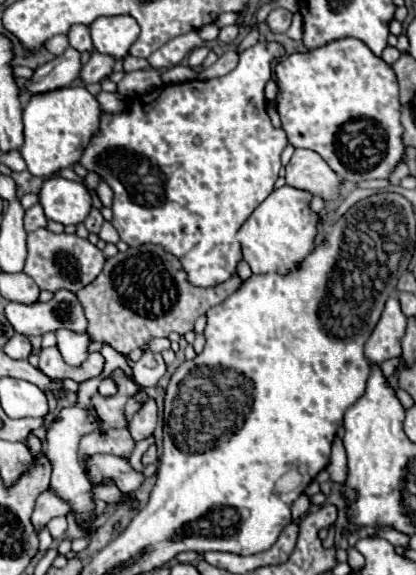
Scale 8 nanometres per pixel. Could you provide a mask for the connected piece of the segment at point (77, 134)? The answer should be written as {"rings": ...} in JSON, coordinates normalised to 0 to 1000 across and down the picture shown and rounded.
{"rings":[[[147,151],[113,162],[84,162],[55,186],[55,256],[50,273],[65,283],[65,297],[89,308],[123,308],[151,290],[190,283],[200,259],[224,231],[238,224],[243,186],[233,172],[204,151]]]}

